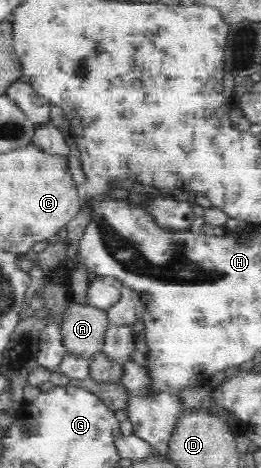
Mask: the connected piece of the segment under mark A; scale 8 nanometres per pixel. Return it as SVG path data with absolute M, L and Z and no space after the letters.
M71 300L59 312L61 342L69 355L89 358L101 353L108 327L104 310Z

